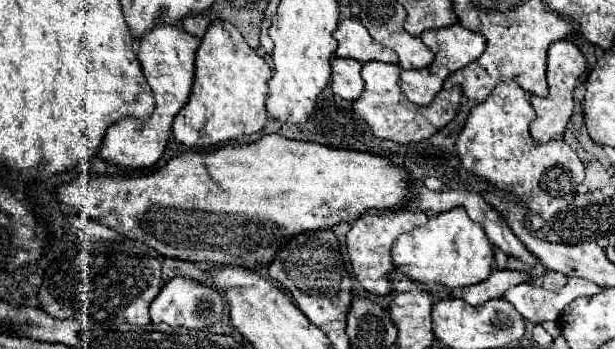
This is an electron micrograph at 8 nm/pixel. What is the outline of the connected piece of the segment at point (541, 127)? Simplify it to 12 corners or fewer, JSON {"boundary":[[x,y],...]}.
{"boundary":[[571,40],[547,56],[549,94],[531,96],[531,136],[549,142],[573,114],[587,60]]}

